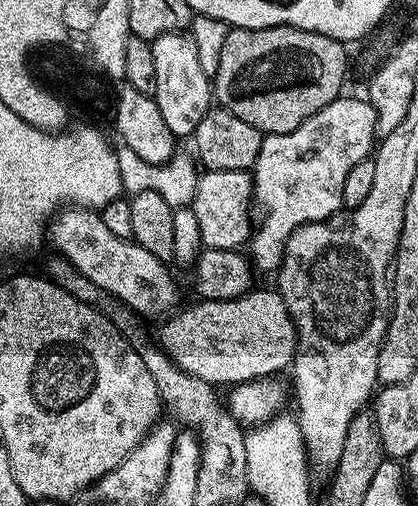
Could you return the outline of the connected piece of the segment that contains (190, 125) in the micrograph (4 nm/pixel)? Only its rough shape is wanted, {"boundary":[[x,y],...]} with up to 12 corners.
{"boundary":[[190,32],[151,42],[154,99],[169,131],[190,138],[213,105]]}

